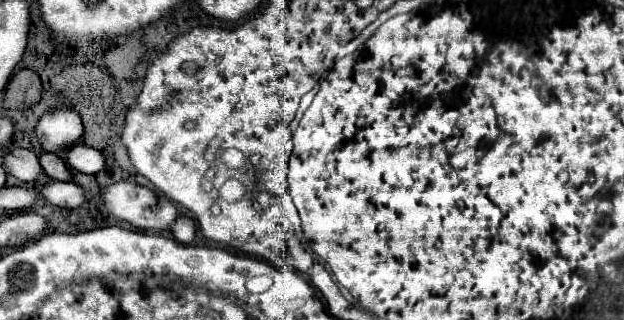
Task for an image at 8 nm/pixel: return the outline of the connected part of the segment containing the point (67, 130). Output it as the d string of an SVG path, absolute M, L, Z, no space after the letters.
M52 108L36 124L36 136L46 152L60 152L82 136L80 114L72 108Z

